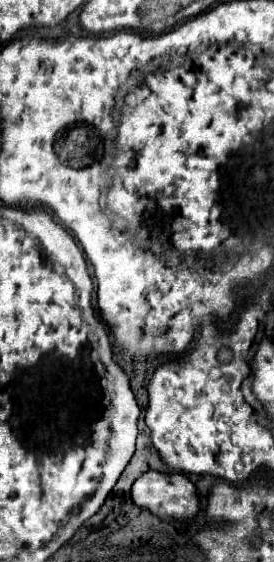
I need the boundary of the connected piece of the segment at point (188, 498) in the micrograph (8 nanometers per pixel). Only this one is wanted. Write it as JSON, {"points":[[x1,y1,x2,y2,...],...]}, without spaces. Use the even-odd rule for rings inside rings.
{"points":[[145,472,141,478,135,480,131,490,133,502,151,510,161,520,175,520,175,522,189,522,199,514,199,494,195,484,185,474,161,474,161,472]]}

